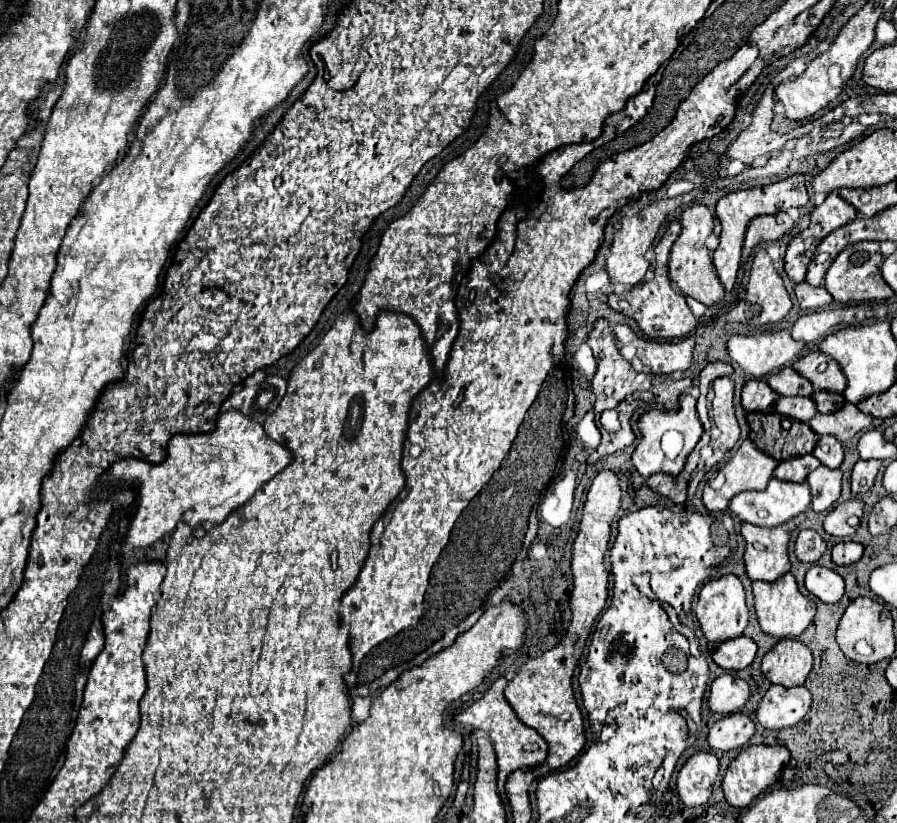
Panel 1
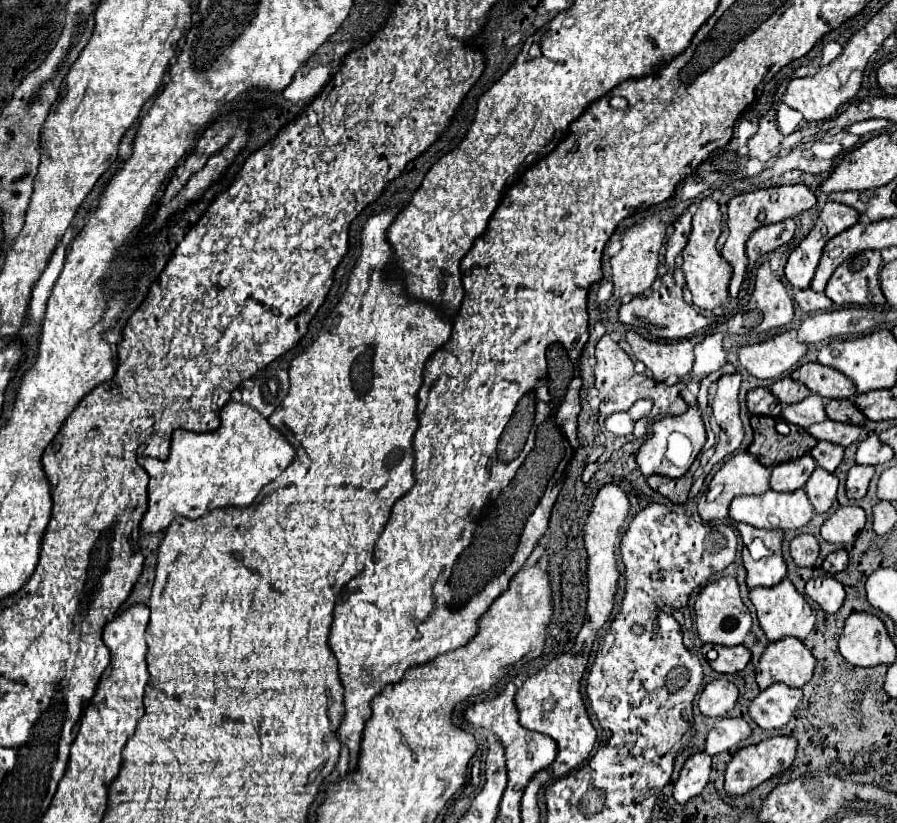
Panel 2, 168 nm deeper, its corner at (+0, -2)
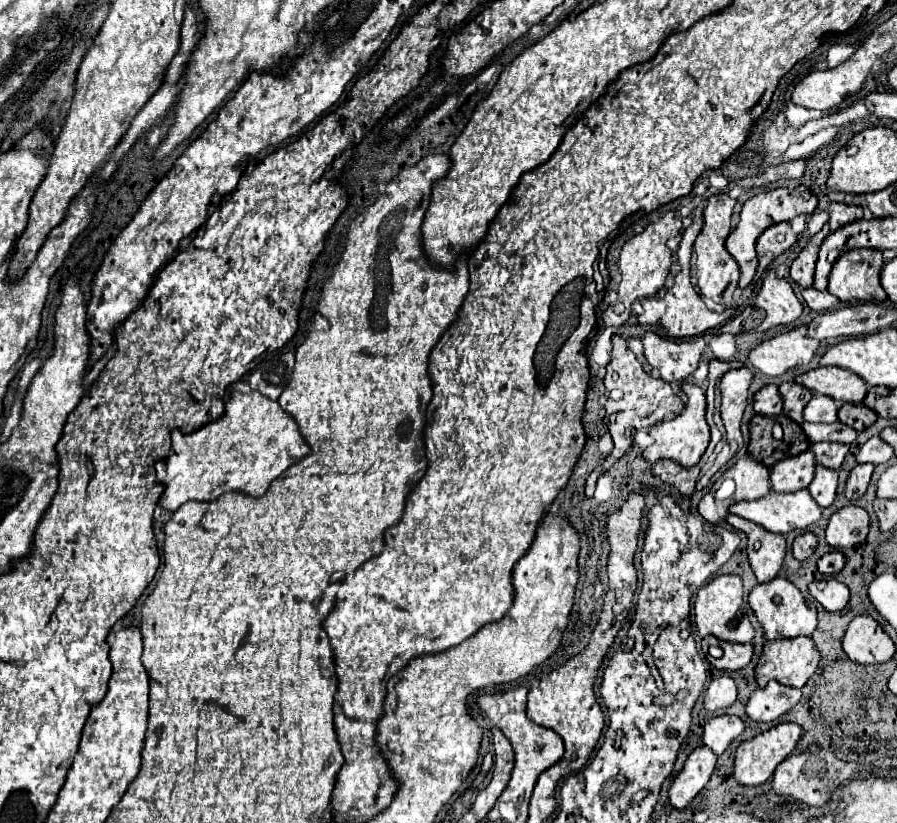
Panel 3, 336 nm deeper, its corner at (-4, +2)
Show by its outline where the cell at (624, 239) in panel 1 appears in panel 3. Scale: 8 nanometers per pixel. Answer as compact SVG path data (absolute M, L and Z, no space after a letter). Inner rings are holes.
M667 212L659 222L649 224L641 234L635 234L633 238L629 238L619 254L617 266L623 274L623 280L619 284L619 300L629 308L633 300L641 300L647 296L653 296L659 292L659 288L663 288L665 284L665 276L669 274L671 268L671 250L667 248L667 240L671 236L677 236L677 232L681 230L681 218L673 220L671 212ZM675 224L675 226L673 226Z

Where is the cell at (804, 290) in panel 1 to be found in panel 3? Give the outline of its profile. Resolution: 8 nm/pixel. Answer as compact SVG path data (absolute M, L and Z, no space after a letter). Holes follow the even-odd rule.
M805 288L803 298L805 298L807 306L811 310L817 310L817 312L825 312L825 310L831 310L831 308L839 306L837 298L833 298L829 292L819 292L815 288Z

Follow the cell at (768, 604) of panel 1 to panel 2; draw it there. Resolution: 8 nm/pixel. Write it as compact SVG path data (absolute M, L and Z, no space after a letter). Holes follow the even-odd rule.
M787 578L781 580L779 584L775 584L775 586L771 586L771 588L753 588L749 592L749 600L753 602L753 606L757 610L757 618L759 618L761 630L765 632L769 642L777 642L777 640L785 638L785 636L793 636L793 638L805 640L807 634L813 630L815 612Z

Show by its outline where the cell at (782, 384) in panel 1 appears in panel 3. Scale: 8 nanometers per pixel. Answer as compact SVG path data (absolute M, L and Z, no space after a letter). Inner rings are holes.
M783 382L779 386L781 398L783 398L783 414L799 424L803 424L801 412L805 408L805 404L813 398L813 392L809 392L807 388L795 384L795 382Z

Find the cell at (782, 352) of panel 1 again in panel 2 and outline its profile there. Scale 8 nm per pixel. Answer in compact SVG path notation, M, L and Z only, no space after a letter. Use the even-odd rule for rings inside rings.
M789 330L761 344L743 346L739 350L739 362L755 378L779 378L787 374L805 352L807 344L797 340L795 330Z

